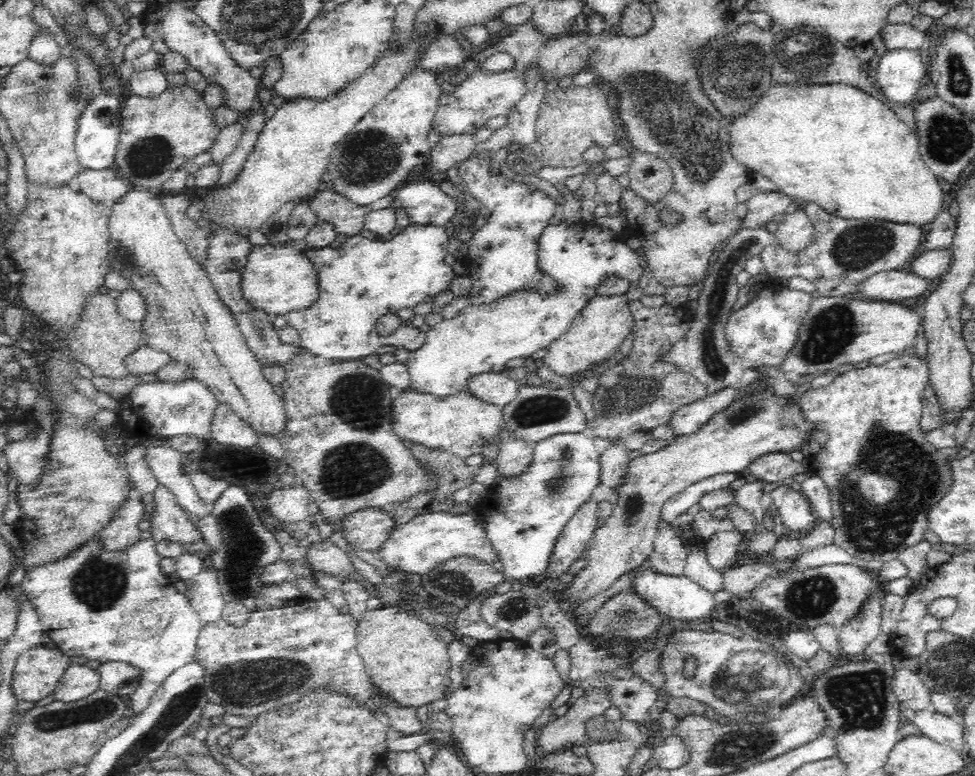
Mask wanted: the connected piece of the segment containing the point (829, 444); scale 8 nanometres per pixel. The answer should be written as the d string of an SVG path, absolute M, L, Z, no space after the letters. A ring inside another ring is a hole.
M900 354L899 358L894 358L890 362L879 366L873 366L870 364L861 365L858 368L850 368L844 373L839 374L828 386L823 388L816 388L816 390L807 390L802 396L800 401L802 411L804 415L818 423L818 427L822 432L826 432L829 438L822 446L816 447L813 455L810 457L811 472L818 474L828 484L828 490L832 491L831 509L833 512L832 524L835 530L835 545L846 550L854 558L862 558L862 560L880 560L883 563L888 560L894 560L898 558L902 550L906 550L909 546L918 544L924 539L924 533L927 528L927 512L930 507L936 504L945 494L947 488L952 481L952 475L950 475L950 467L948 467L948 460L952 460L953 457L948 457L942 453L932 444L930 444L924 437L924 433L920 429L920 416L922 414L922 399L924 398L924 392L928 388L928 382L930 377L929 363L927 358L920 358L918 354L904 355Z

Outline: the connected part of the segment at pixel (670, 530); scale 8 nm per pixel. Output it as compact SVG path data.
M660 518L649 567L659 573L680 576L687 563L687 549L684 539L678 535L675 528Z

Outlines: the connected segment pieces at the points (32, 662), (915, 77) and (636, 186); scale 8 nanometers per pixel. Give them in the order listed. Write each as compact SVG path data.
M40 646L18 655L11 674L11 692L20 701L36 702L52 695L70 664L70 657L58 648Z
M894 49L888 50L878 58L876 80L881 89L879 95L886 101L898 106L906 107L914 98L916 91L928 75L928 69L919 55L919 49Z
M634 150L629 166L630 188L636 196L646 200L646 204L660 202L673 183L674 172L669 163L655 154Z

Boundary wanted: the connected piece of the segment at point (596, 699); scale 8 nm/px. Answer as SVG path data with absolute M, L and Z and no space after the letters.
M588 688L567 711L540 728L538 746L544 754L560 752L573 745L587 746L590 742L585 731L586 721L594 715L604 715L613 704L605 690Z

